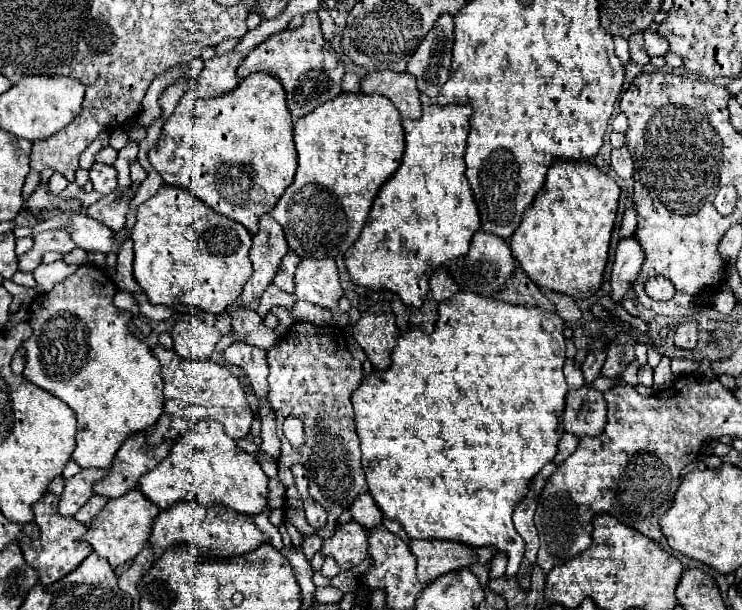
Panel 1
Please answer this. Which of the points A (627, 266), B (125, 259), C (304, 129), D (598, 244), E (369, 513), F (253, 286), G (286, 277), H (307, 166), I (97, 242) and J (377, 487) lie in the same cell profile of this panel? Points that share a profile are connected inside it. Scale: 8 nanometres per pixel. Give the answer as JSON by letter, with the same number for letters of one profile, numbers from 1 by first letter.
{"A":1,"B":2,"C":3,"D":4,"E":5,"F":6,"G":7,"H":3,"I":8,"J":9}

